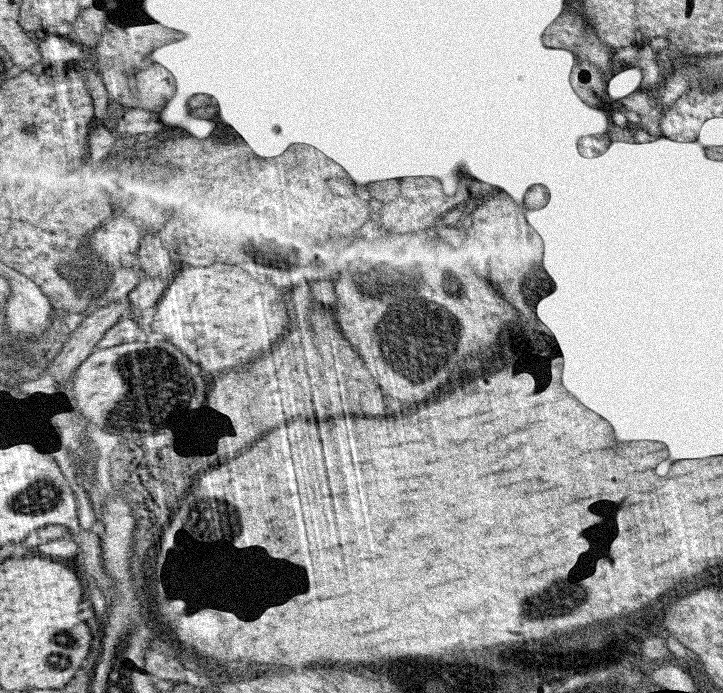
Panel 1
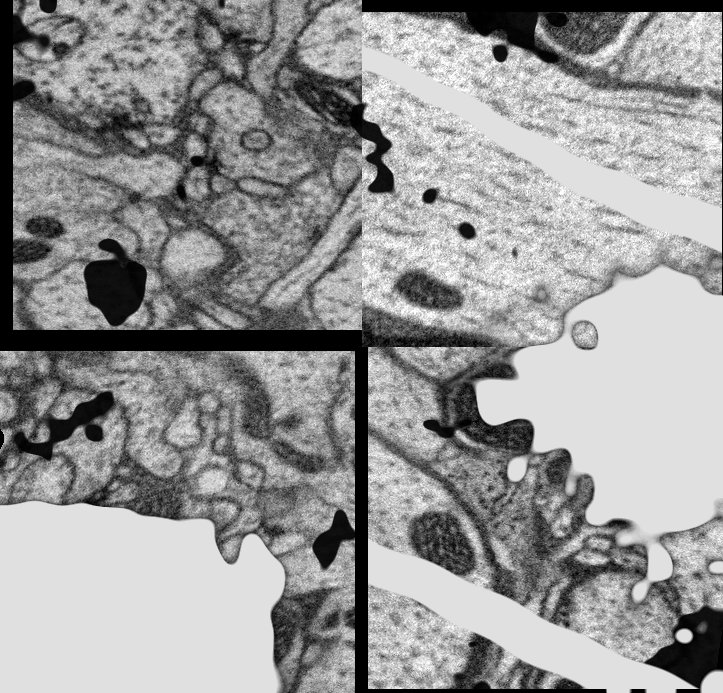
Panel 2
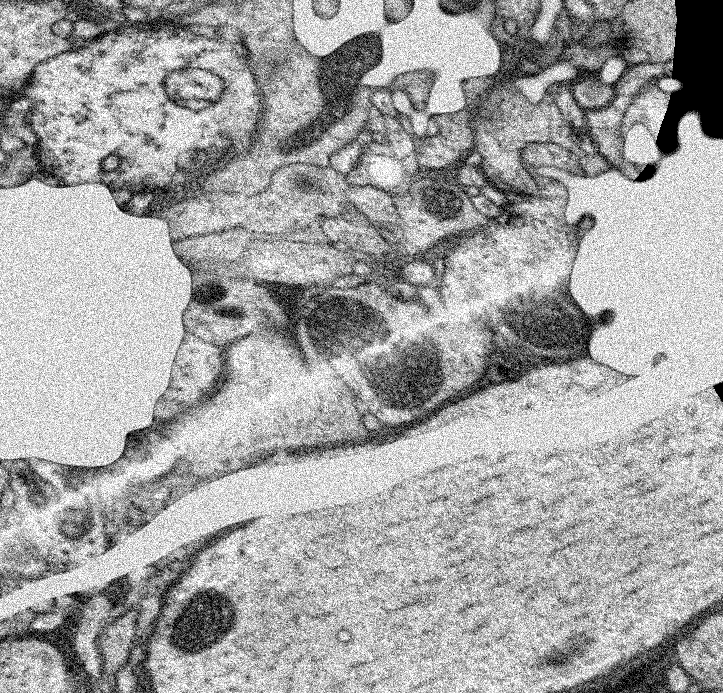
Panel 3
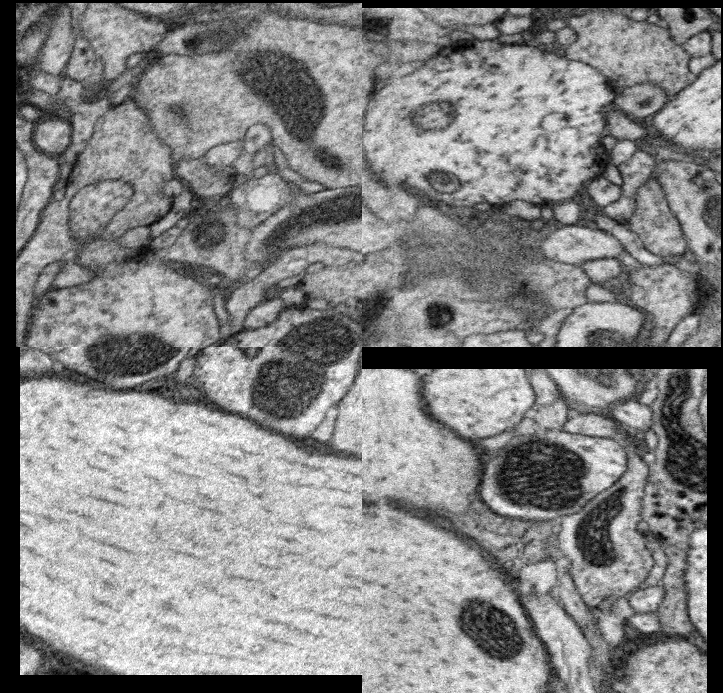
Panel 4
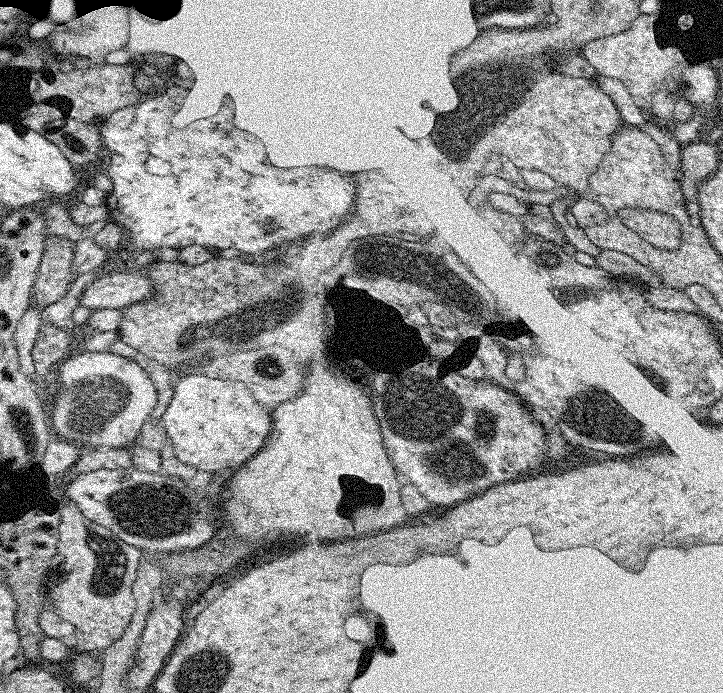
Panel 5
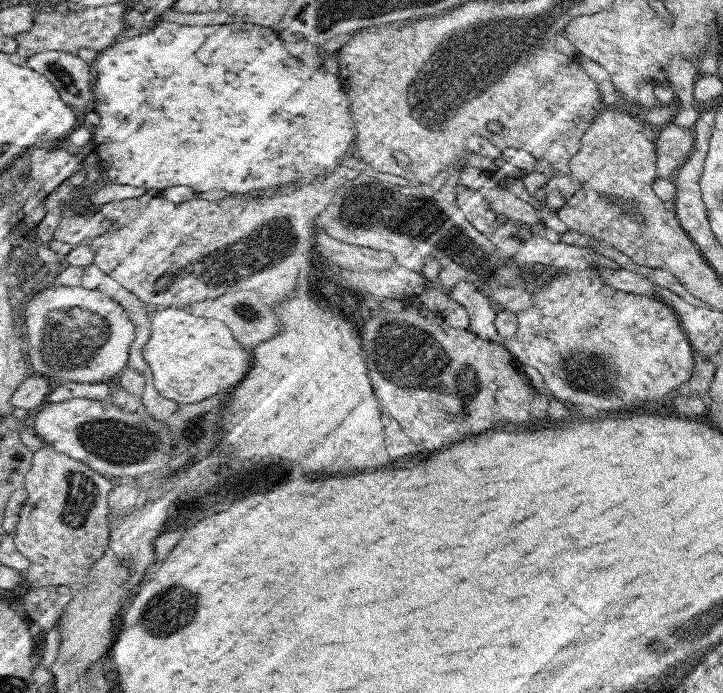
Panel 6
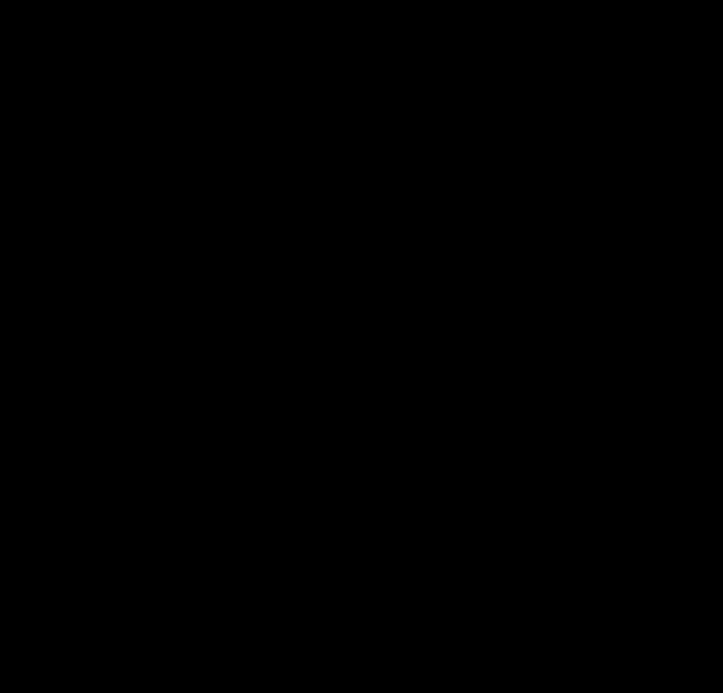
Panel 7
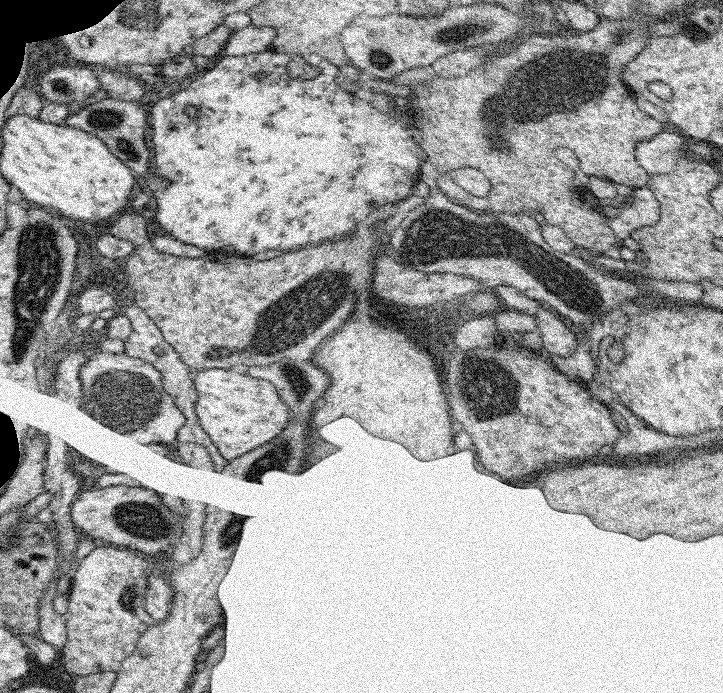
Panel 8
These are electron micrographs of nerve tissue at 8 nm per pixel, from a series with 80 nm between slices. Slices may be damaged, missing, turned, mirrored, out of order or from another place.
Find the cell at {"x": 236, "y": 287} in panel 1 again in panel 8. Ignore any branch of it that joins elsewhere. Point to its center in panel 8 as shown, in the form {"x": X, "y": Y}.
{"x": 238, "y": 414}

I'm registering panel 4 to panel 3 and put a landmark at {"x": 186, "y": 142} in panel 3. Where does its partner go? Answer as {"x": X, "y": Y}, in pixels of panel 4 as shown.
{"x": 446, "y": 163}

